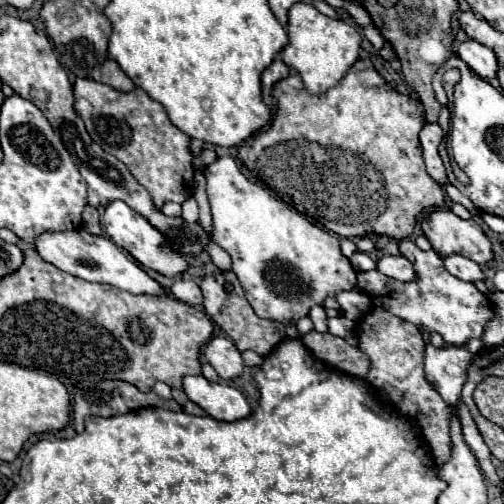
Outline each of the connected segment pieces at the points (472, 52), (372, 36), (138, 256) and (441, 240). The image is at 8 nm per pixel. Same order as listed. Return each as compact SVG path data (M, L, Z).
M467 40L467 42L459 44L457 56L459 56L477 76L481 76L481 78L485 78L485 80L495 78L495 74L497 74L497 58L495 58L495 54L493 54L487 46L483 46L483 44L475 42L475 40Z
M371 24L371 26L367 26L367 28L363 28L363 34L367 36L367 40L371 42L371 44L375 44L377 46L377 50L379 48L383 48L383 44L385 44L385 40L383 40L383 36L379 34L379 30Z
M121 200L111 202L105 208L103 224L105 224L105 232L109 234L109 238L115 240L115 244L119 248L125 248L139 264L143 264L159 274L165 274L165 276L177 276L187 270L189 260L181 258L181 254L175 254L173 248L169 246L169 242L165 242L165 236L157 228L149 226L149 222L145 222L145 218L141 218L141 214L129 210L129 206L125 206L125 202L121 202Z
M449 210L429 212L421 220L421 230L441 258L461 254L481 266L495 258L491 240L481 226L475 220L461 220Z

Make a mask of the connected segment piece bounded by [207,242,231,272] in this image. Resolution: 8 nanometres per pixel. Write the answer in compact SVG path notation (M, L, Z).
M211 242L207 252L209 252L213 264L215 264L219 270L223 270L223 272L231 270L231 258L229 258L229 254L225 254L225 250L221 250L221 246L217 246L215 242Z

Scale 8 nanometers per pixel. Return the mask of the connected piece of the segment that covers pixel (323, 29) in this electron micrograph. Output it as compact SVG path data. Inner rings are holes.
M299 2L289 10L289 24L287 24L289 44L283 48L281 58L275 58L273 64L263 72L261 84L271 88L275 82L287 78L291 74L289 68L297 70L305 90L313 96L327 92L329 88L337 86L347 70L357 62L361 50L361 36L357 28L345 20L333 20L323 16L315 6L307 2Z

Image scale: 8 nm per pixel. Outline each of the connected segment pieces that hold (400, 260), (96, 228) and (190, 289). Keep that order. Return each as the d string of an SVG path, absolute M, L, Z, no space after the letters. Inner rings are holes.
M385 254L383 258L377 260L377 270L389 278L409 282L413 280L413 266L405 256L389 256Z
M87 206L83 210L83 228L89 234L101 234L101 224L99 224L99 212L93 206Z
M181 278L177 280L173 286L171 286L171 292L173 296L179 300L179 302L185 302L189 306L195 306L199 308L203 304L203 296L201 296L201 288L195 280L189 280L189 278Z

